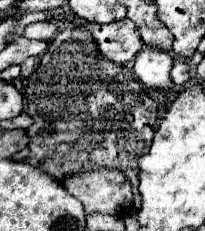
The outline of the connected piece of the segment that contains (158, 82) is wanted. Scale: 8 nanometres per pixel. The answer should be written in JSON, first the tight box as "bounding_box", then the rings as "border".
{"bounding_box":[134,46,174,88],"border":[[[142,46],[134,60],[134,74],[148,88],[170,88],[172,62],[174,60],[168,52],[156,50],[152,46]]]}

